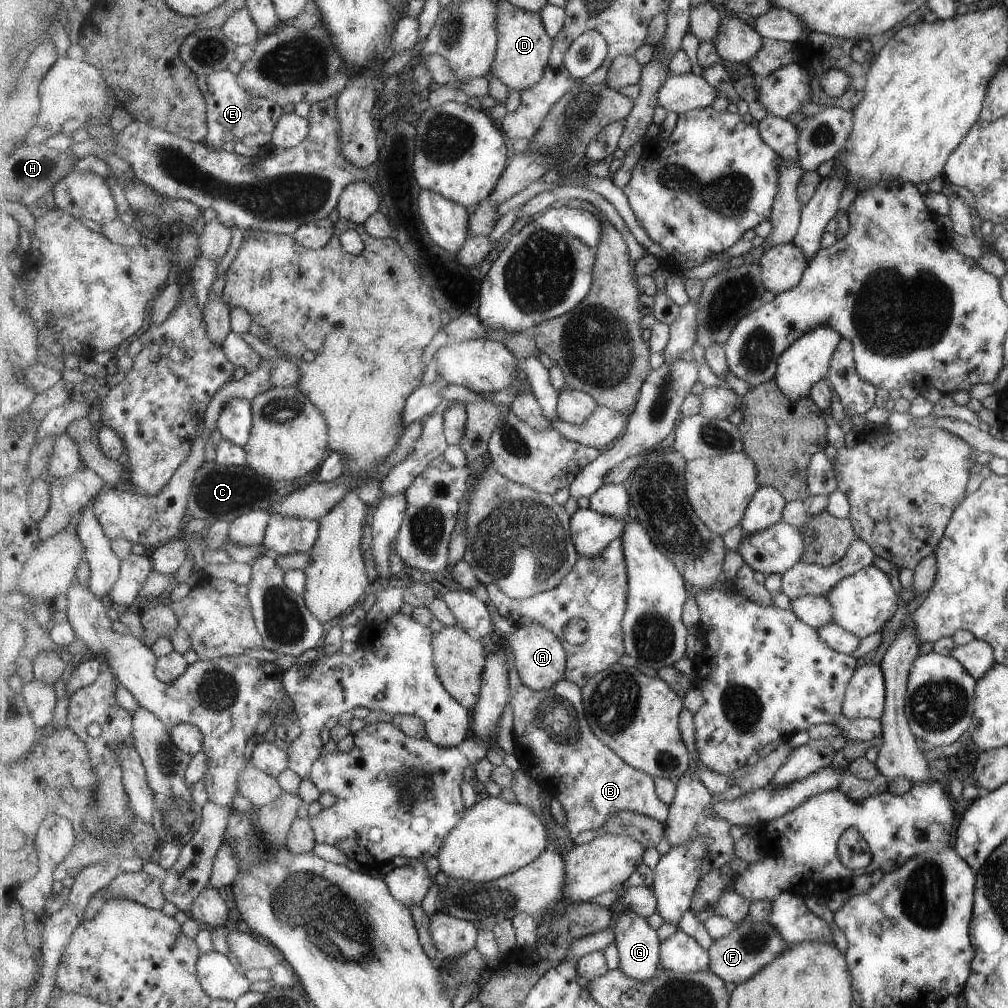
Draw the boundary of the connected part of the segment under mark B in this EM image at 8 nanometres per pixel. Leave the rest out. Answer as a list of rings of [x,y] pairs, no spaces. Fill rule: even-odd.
[[[515,667],[511,670],[511,706],[513,721],[515,722],[515,755],[521,760],[522,769],[539,782],[544,793],[552,793],[567,813],[566,828],[573,834],[581,834],[585,830],[599,830],[603,828],[613,813],[633,811],[660,820],[665,826],[668,824],[671,806],[665,804],[656,791],[656,778],[633,768],[624,758],[607,746],[593,732],[585,714],[584,696],[582,688],[567,680],[560,680],[553,688],[544,691],[534,691],[521,680],[520,672]]]

